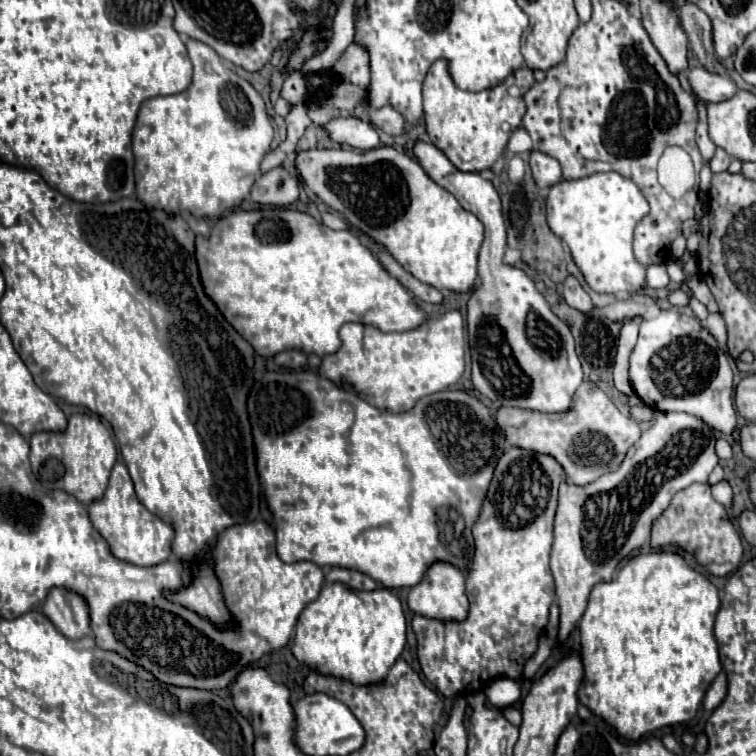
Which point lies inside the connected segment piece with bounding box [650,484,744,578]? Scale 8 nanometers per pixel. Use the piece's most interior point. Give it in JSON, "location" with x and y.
{"location":[694,521]}

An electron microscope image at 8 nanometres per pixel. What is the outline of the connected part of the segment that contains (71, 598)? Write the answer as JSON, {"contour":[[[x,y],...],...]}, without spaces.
{"contour":[[[50,588],[42,604],[42,612],[70,640],[78,640],[80,636],[88,636],[92,632],[90,608],[78,592],[66,588]]]}

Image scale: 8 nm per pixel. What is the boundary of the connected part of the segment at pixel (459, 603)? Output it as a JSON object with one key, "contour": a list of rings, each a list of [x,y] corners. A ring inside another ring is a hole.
{"contour":[[[436,562],[424,576],[420,584],[410,588],[408,594],[408,606],[412,612],[424,616],[424,618],[436,618],[436,620],[464,620],[468,616],[468,598],[466,598],[466,576],[452,564]]]}

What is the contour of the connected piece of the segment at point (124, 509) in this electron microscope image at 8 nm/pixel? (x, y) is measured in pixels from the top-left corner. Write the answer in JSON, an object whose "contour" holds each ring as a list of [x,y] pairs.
{"contour":[[[118,462],[112,468],[108,488],[104,496],[88,506],[90,520],[94,528],[108,540],[112,554],[120,560],[128,560],[130,564],[140,564],[140,566],[152,566],[166,562],[172,554],[172,536],[174,530],[166,522],[162,522],[158,516],[150,514],[140,500],[136,498],[132,478],[124,474],[124,464]]]}

